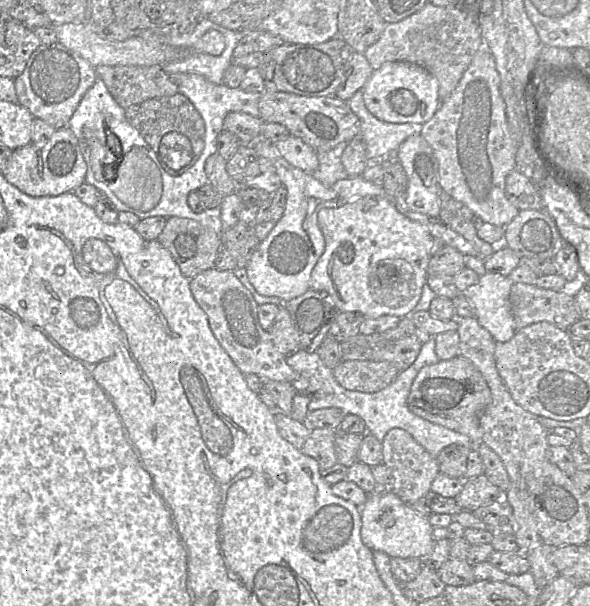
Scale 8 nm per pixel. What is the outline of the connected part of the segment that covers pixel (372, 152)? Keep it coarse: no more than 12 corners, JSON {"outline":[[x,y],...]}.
{"outline":[[346,102],[360,121],[368,160],[394,155],[423,124],[389,123],[364,104]]}

